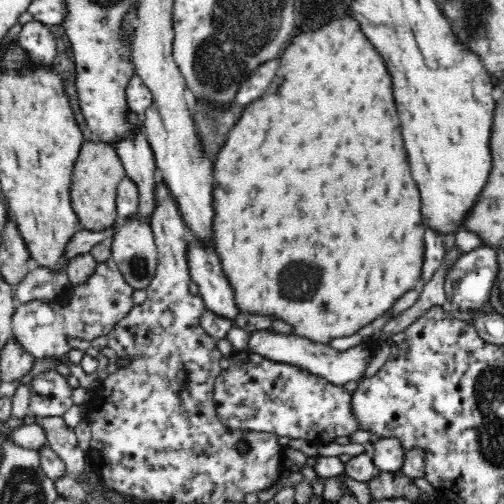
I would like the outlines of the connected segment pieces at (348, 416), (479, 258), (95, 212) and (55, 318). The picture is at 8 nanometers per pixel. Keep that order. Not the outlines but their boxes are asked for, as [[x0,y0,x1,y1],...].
[[213,350,359,442],[447,248,499,313],[71,140,125,232],[12,258,134,358]]

